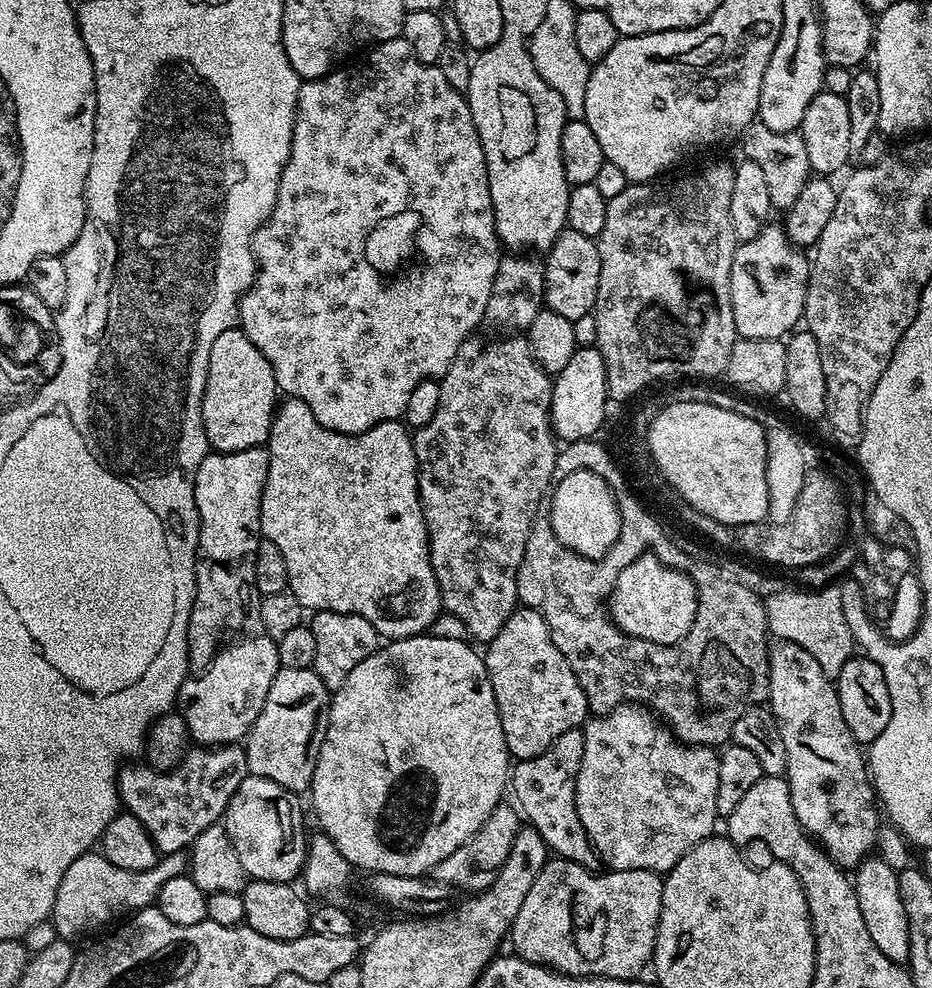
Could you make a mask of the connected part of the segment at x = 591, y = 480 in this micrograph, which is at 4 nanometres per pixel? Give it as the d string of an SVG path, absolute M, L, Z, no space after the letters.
M591 470L574 471L557 481L548 509L555 536L581 559L600 561L619 533L620 514L610 485Z

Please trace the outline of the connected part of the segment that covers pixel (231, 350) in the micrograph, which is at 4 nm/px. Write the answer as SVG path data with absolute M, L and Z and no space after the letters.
M239 326L218 334L218 338L214 338L214 346L210 346L210 362L202 398L202 426L206 430L209 445L218 452L245 452L248 448L267 445L272 418L278 407L276 396L278 389L274 370L270 362L266 362L262 350L258 350L258 346L246 338Z

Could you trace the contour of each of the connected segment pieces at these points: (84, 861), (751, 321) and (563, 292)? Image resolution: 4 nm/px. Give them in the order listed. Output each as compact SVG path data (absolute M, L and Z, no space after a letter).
M86 852L70 862L70 870L62 874L62 886L58 886L50 921L56 928L57 937L75 941L75 936L84 936L87 932L110 923L115 916L123 917L125 914L135 914L141 908L153 907L158 890L162 890L162 886L170 882L170 878L185 875L185 872L184 852L174 852L170 858L157 859L150 870L141 872L122 870L122 866L114 866L114 862L107 860L103 854Z
M775 222L765 224L754 239L745 240L737 247L730 270L730 298L739 339L779 340L801 323L810 275L810 260L803 254L788 240L785 229Z
M564 230L553 242L552 247L546 252L548 264L543 265L544 269L544 303L547 311L562 314L567 320L577 320L589 315L595 309L596 295L598 294L598 270L600 259L596 249L596 241L586 234L578 234L571 230Z

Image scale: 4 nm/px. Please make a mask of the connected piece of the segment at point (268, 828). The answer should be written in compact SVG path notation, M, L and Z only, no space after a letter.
M251 774L234 790L222 823L230 842L234 842L245 877L286 884L303 873L309 837L304 836L304 816L296 800L297 797L278 786L278 782Z

